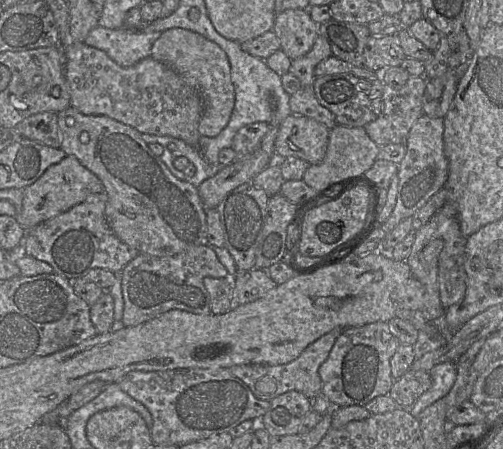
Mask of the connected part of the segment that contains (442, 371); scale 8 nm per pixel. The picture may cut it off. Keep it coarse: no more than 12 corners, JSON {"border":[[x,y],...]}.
{"border":[[455,362],[429,371],[431,386],[412,405],[400,406],[418,418],[445,396],[456,379]]}

